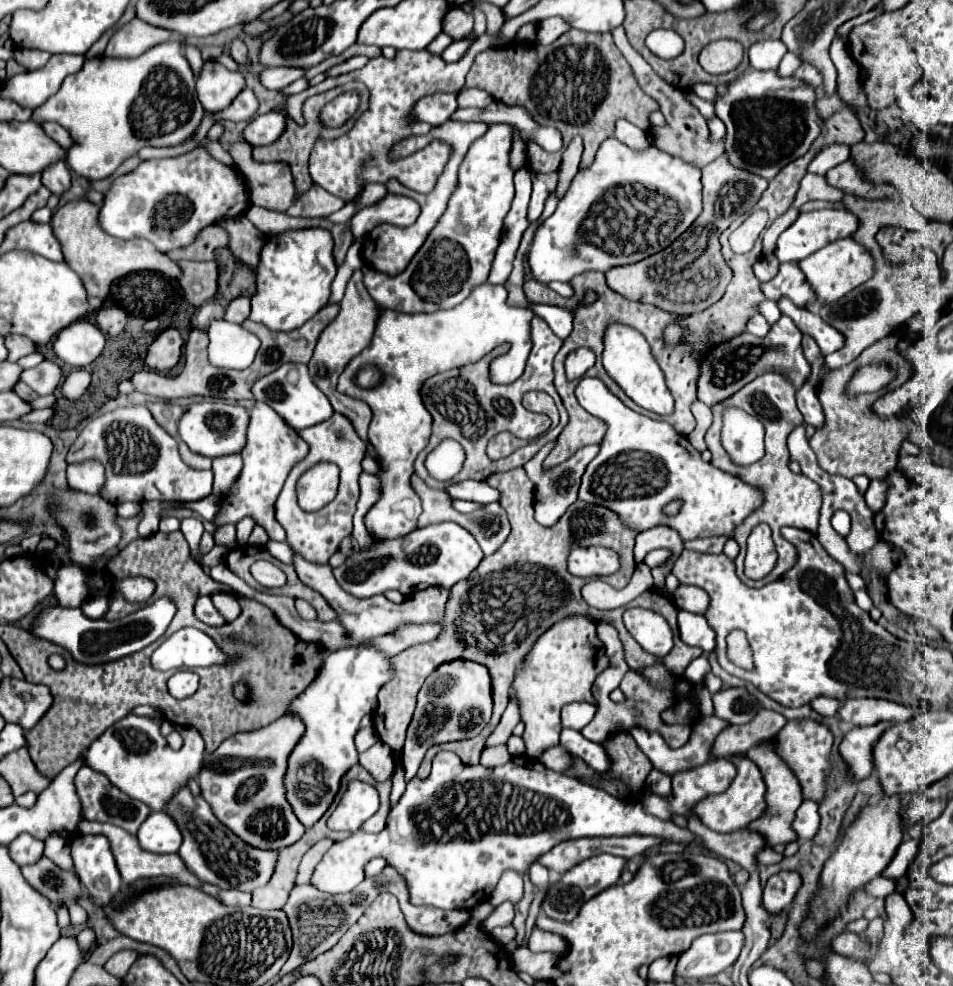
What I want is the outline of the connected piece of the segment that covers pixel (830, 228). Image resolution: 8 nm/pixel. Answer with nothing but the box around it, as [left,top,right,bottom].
[775,209,857,263]

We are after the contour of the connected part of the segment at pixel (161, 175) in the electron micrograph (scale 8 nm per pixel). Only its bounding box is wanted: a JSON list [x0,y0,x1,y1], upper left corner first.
[99,147,249,251]

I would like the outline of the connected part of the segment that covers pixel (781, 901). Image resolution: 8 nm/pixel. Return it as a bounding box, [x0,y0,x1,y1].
[763,871,803,915]

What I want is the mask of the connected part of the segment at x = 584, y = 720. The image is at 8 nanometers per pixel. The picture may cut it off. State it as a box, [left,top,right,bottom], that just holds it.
[561,701,595,731]

